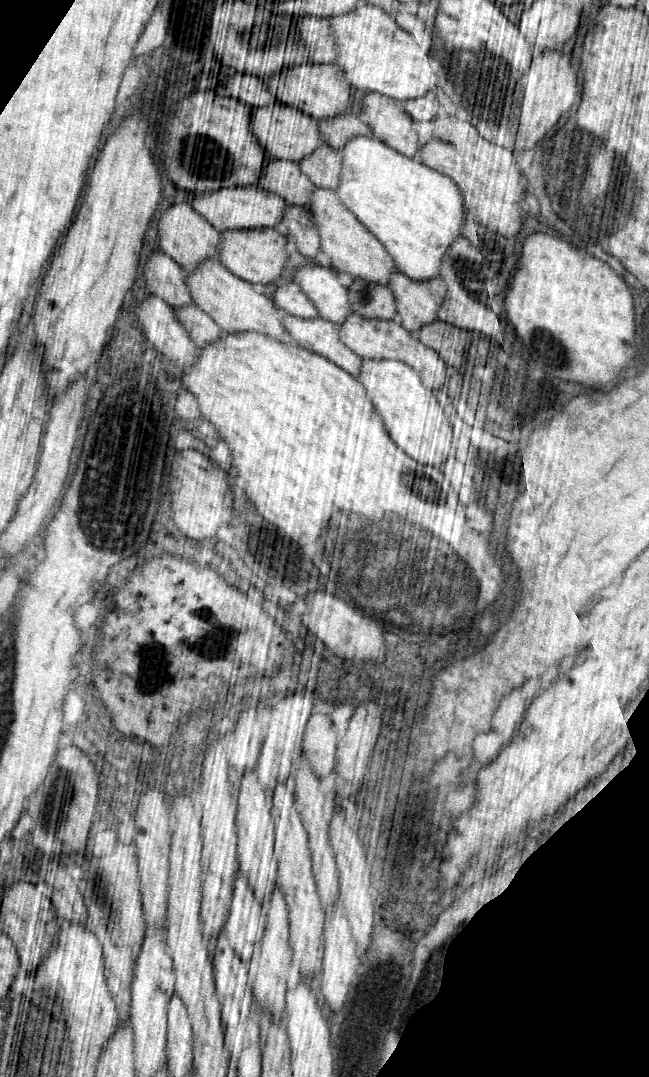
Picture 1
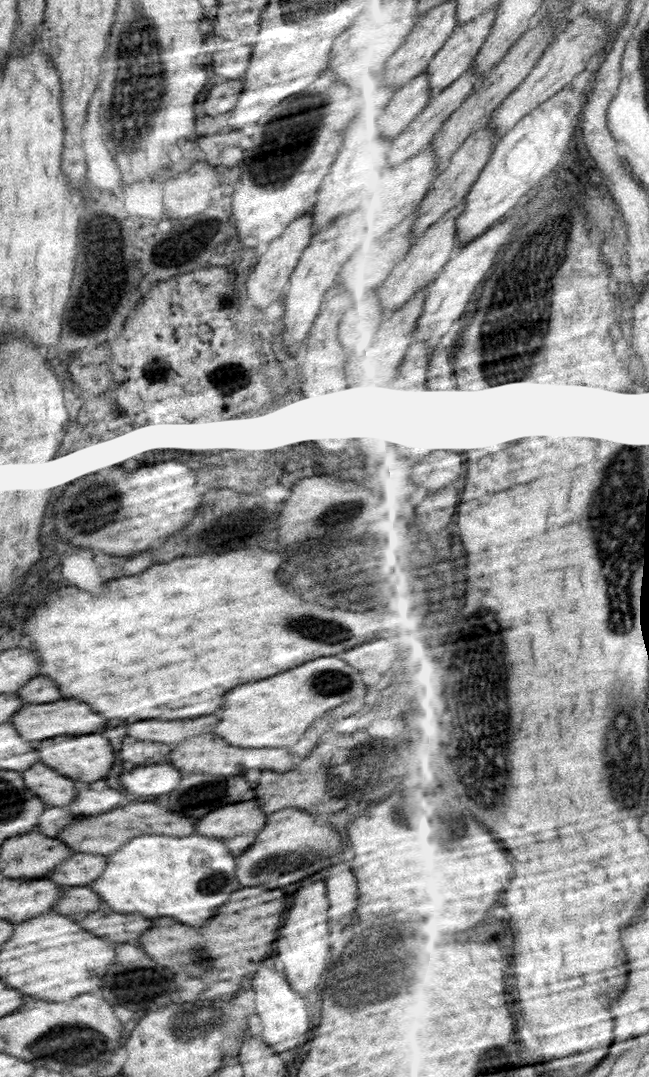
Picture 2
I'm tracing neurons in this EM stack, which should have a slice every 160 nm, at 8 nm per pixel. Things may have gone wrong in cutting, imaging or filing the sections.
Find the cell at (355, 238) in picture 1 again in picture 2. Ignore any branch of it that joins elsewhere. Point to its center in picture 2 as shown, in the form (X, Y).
(103, 835)

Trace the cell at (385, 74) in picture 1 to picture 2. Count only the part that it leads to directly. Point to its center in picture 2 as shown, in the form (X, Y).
(51, 957)

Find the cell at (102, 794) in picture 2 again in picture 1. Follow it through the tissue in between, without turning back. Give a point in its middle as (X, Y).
(301, 225)

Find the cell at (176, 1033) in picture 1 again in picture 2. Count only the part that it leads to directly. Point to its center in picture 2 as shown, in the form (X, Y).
(410, 102)

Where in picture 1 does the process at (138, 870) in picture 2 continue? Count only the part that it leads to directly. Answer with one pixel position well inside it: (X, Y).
(417, 213)

